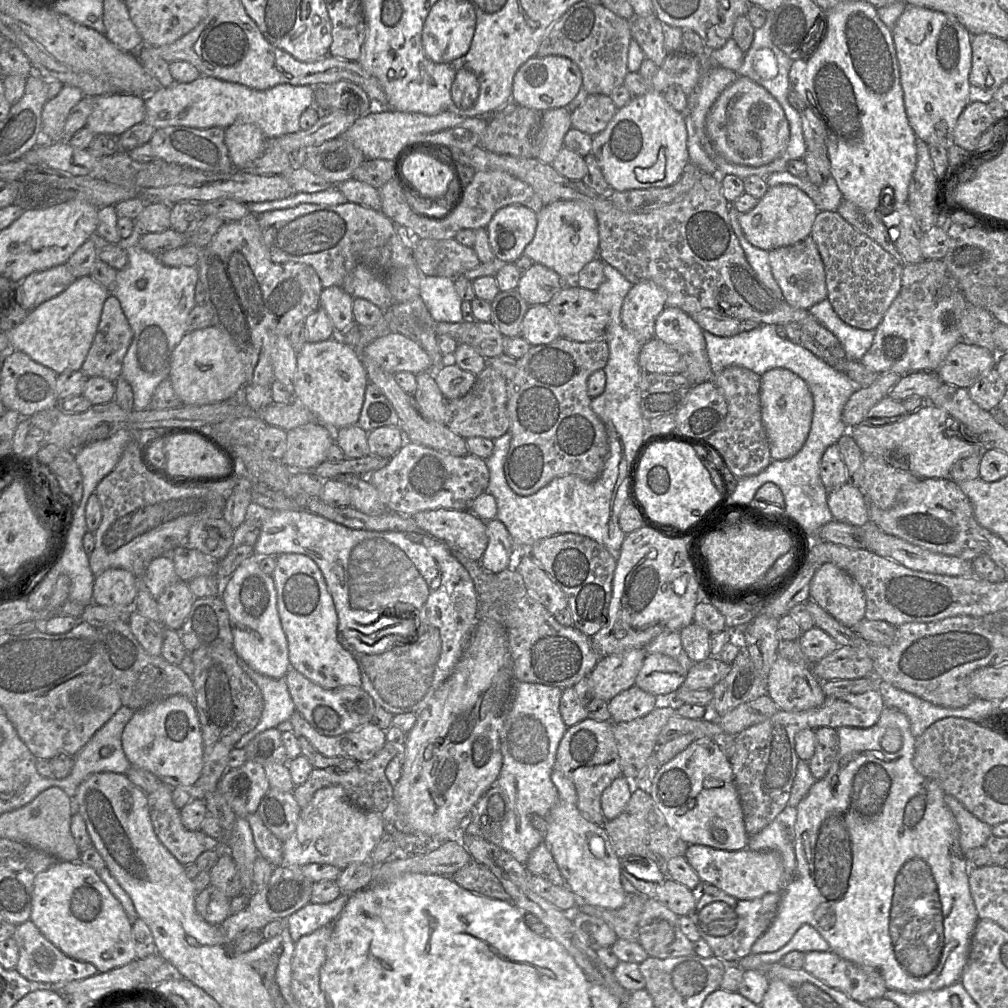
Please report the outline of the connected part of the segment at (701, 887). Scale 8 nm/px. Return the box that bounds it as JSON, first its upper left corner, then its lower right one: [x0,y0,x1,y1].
[687,882,780,964]

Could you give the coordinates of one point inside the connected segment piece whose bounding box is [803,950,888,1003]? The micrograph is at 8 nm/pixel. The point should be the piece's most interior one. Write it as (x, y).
(861, 984)

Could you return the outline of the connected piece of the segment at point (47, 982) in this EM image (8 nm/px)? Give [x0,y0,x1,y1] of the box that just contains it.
[13,919,98,986]

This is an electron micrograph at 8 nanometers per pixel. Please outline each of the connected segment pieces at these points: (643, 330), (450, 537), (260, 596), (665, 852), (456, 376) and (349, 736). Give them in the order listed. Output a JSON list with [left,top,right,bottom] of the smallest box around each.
[[621,280,667,342],[412,509,488,560],[220,555,290,678],[603,787,689,878],[433,359,476,400],[289,711,386,762]]

